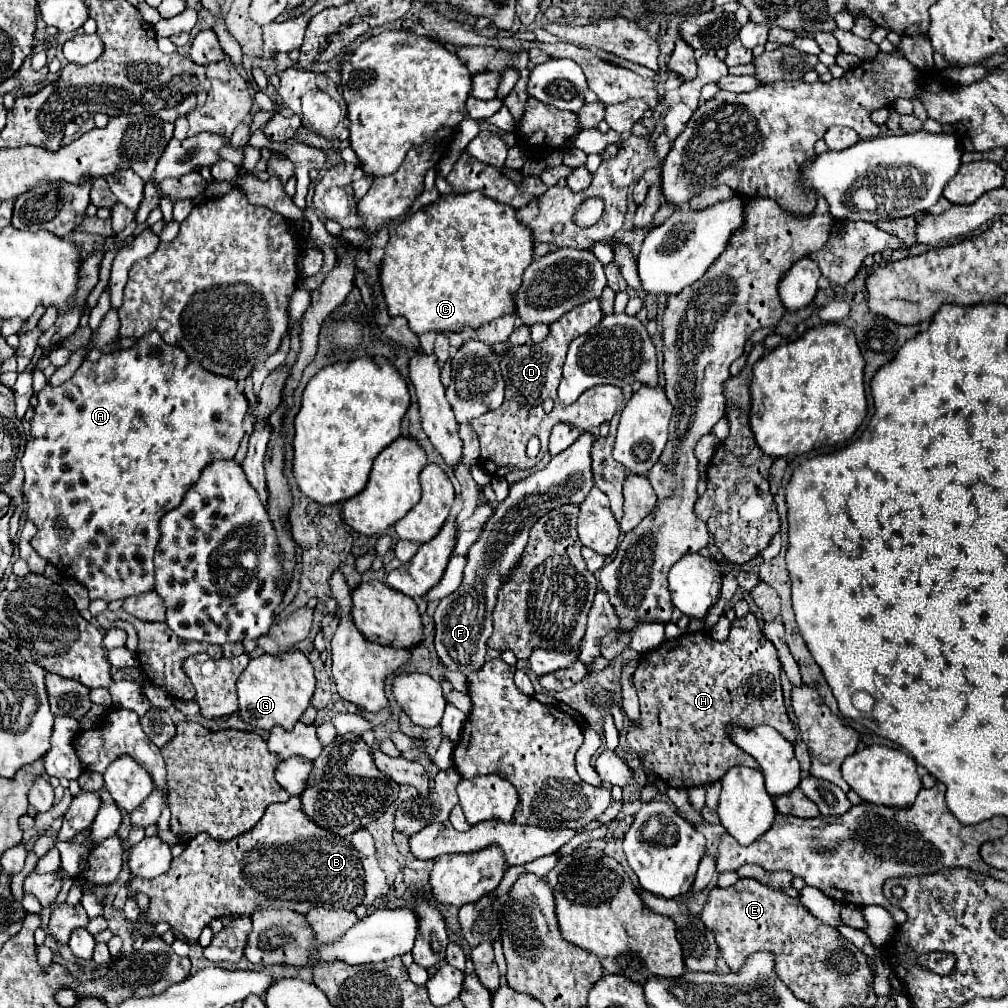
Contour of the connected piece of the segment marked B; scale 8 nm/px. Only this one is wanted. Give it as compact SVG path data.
M292 796L284 804L270 804L266 814L252 830L232 840L216 840L208 834L198 834L194 840L188 842L188 848L184 848L184 852L176 860L172 860L166 874L152 880L132 878L128 882L128 896L134 896L138 892L146 894L150 898L148 922L168 922L186 940L198 942L202 928L206 928L214 918L250 916L260 904L290 908L298 914L306 914L310 908L316 906L354 910L362 904L364 898L362 876L364 868L356 848L348 840L326 832L316 824L312 826L312 822L300 810L300 798Z

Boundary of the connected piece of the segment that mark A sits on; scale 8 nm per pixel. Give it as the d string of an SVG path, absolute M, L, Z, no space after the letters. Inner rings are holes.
M148 332L136 344L128 350L118 350L112 354L104 354L98 362L84 360L82 366L76 370L76 374L64 382L62 386L50 386L46 384L44 390L38 392L38 406L34 410L34 420L32 420L32 438L26 444L26 452L22 456L22 468L26 472L24 478L24 496L28 500L28 520L32 520L38 526L38 534L30 540L34 550L46 558L50 564L54 564L64 576L70 576L78 582L82 582L90 598L102 598L106 602L118 600L118 598L128 598L136 596L142 592L150 592L154 588L154 550L156 542L160 540L160 518L168 512L174 510L186 490L194 486L194 482L200 478L204 466L216 462L216 460L228 460L234 458L242 438L244 438L244 418L248 414L248 400L246 396L238 390L234 378L220 378L218 374L212 374L204 370L198 362L192 362L180 348L166 344L160 334Z

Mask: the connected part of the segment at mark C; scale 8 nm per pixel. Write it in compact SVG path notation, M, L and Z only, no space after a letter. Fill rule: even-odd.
M468 192L468 194L448 194L448 196L440 196L434 204L416 210L410 218L406 218L402 224L398 224L396 228L390 230L390 240L384 248L384 258L380 262L380 286L382 286L382 294L388 306L388 314L390 316L404 316L408 320L408 326L414 334L424 334L424 332L460 332L462 328L480 328L500 316L506 314L514 314L514 302L512 302L512 294L520 288L522 282L522 272L528 266L528 262L532 262L532 232L522 226L516 220L516 210L508 204L500 204L492 198L486 198L482 192Z

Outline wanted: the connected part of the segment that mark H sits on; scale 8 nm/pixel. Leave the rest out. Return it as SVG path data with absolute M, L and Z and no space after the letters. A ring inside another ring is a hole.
M754 614L736 618L724 644L712 640L706 632L682 634L676 640L666 640L658 650L648 652L640 658L632 680L640 698L642 722L638 728L628 728L626 742L638 756L644 758L644 766L658 774L658 778L664 780L668 786L706 786L714 780L720 780L732 766L758 768L758 764L748 754L738 750L728 740L724 732L726 722L736 722L744 728L768 724L776 728L788 742L796 742L798 738L798 730L794 730L782 698L780 660L776 648L772 646L772 642L768 642L768 638L764 638Z

